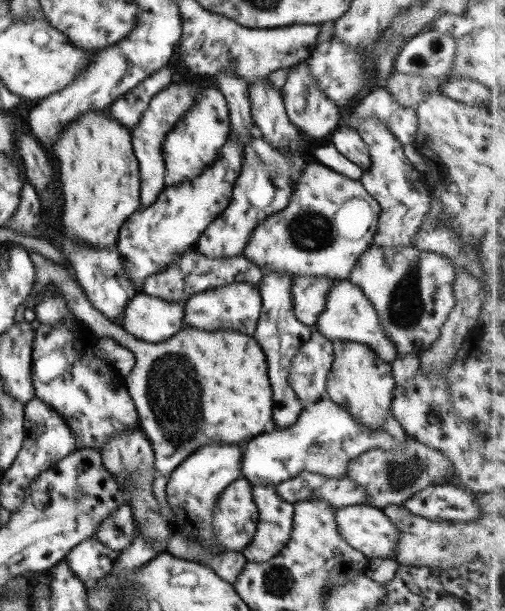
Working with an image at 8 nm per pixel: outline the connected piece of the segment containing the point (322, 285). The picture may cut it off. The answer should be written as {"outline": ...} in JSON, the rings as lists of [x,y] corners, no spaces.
{"outline":[[[295,276],[291,282],[293,309],[298,321],[309,327],[317,324],[317,319],[327,303],[327,293],[337,280],[327,276]]]}

